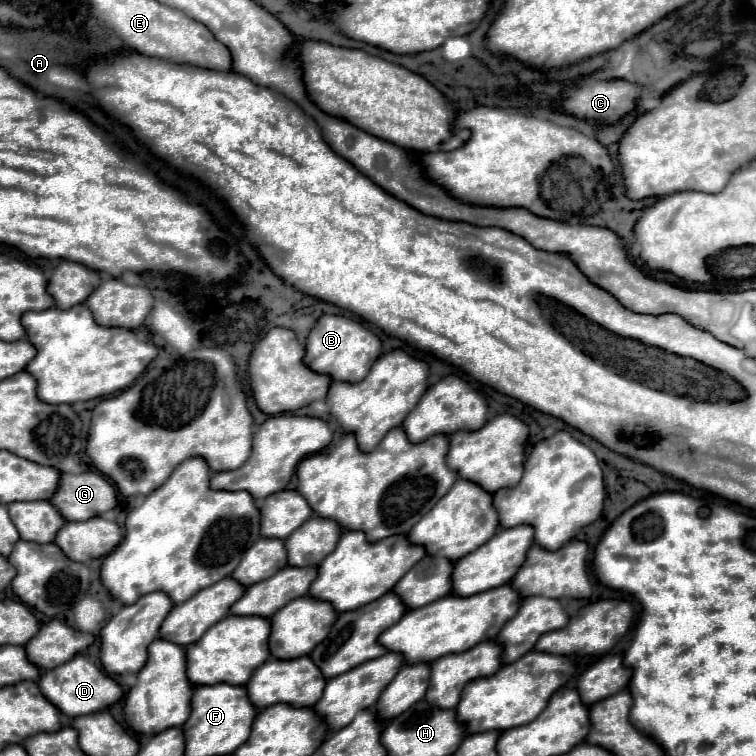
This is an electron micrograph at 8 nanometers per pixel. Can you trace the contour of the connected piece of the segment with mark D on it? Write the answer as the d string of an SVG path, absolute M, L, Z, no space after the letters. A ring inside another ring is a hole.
M78 654L74 660L58 666L58 668L52 668L52 670L46 670L40 680L38 680L38 686L42 690L42 694L60 708L60 712L66 716L66 718L74 718L74 716L88 716L90 712L100 712L116 702L122 700L124 696L124 690L122 686L108 678L94 662L90 662L86 656Z

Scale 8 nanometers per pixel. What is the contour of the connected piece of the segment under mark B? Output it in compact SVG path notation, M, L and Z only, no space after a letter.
M324 314L318 318L314 328L310 330L308 342L306 342L306 356L304 362L320 374L332 376L332 380L342 382L360 382L368 376L372 364L378 360L382 352L380 338L364 328L358 320L338 316L338 314Z

